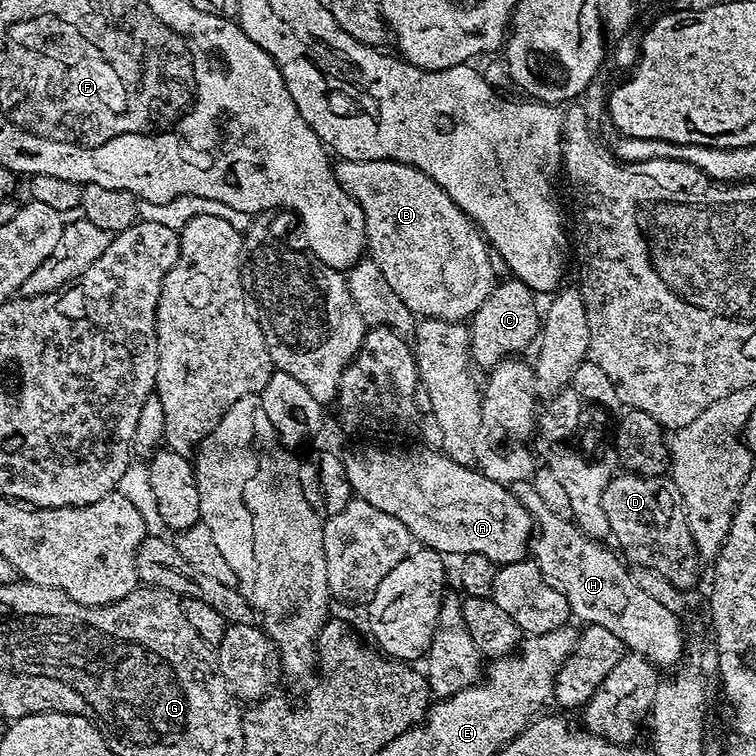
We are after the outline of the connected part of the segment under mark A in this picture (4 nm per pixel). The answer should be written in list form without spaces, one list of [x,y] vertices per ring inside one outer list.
[[[368,444],[345,457],[345,479],[361,500],[398,518],[413,539],[443,556],[483,554],[498,566],[529,555],[532,516],[511,487],[486,478],[477,469],[460,465],[435,447],[404,450]]]

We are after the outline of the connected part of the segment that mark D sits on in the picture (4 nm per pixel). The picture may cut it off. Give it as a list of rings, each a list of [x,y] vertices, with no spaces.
[[[623,475],[613,476],[601,496],[602,511],[606,514],[606,521],[609,523],[608,532],[616,539],[615,547],[619,549],[623,559],[629,565],[652,571],[679,590],[694,587],[696,579],[700,576],[702,561],[696,553],[693,539],[690,538],[690,530],[684,521],[684,509],[678,503],[678,497],[670,487],[669,481],[664,476]]]

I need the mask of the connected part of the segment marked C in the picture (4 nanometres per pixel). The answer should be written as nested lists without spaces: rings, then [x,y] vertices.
[[[507,279],[493,287],[486,302],[482,302],[482,306],[478,306],[478,310],[470,317],[470,360],[473,365],[481,364],[484,370],[491,370],[505,358],[520,354],[528,343],[531,345],[537,339],[540,331],[542,316],[538,308],[536,312],[532,289],[518,279]]]

